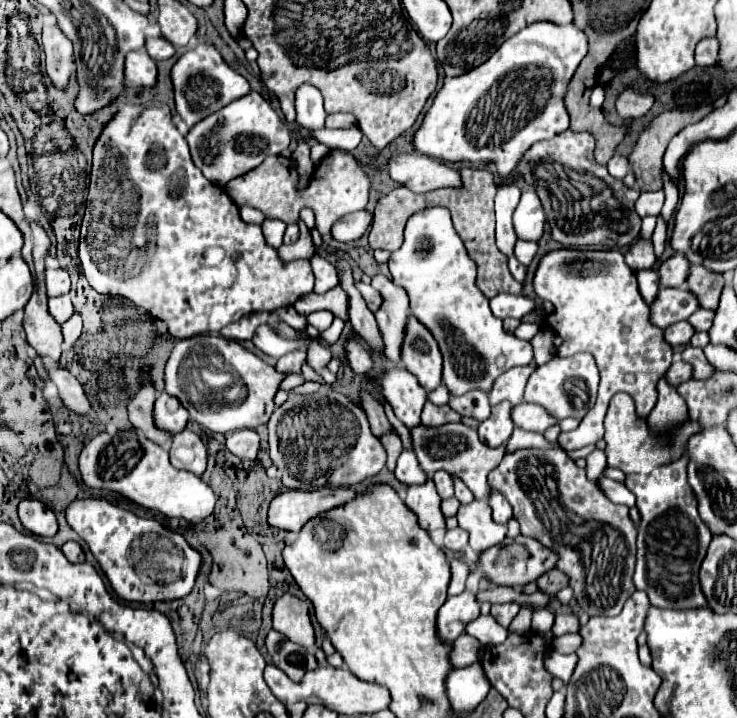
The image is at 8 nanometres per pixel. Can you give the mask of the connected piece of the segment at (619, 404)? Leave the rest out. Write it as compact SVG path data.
M615 394L615 398L609 404L609 412L605 416L605 454L607 454L607 464L611 468L619 468L625 474L649 474L651 470L655 470L655 466L663 466L663 464L671 464L675 460L679 460L685 454L685 446L687 440L697 434L699 430L703 430L701 424L687 420L683 426L675 428L673 432L661 436L661 434L653 434L647 426L645 418L639 418L635 412L635 402L629 394Z

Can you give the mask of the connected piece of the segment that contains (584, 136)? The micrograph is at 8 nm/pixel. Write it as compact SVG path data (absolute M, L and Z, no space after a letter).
M565 130L559 136L551 140L537 142L519 162L517 174L527 182L533 184L539 190L539 198L543 202L547 222L551 228L551 236L555 242L559 242L565 248L625 248L631 246L639 238L641 230L641 218L635 214L635 198L639 198L639 190L629 188L623 184L623 180L613 178L607 172L607 166L597 164L593 158L595 150L595 138L589 132L573 132Z

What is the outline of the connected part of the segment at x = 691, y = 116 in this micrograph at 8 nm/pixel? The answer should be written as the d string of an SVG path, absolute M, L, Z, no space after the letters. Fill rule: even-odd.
M667 110L659 114L639 136L629 160L643 192L663 188L663 150L679 130L697 122L695 110Z

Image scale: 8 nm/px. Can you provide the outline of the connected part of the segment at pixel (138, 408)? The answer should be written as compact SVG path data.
M143 380L141 390L131 398L127 410L129 410L129 420L135 426L137 432L141 432L145 438L159 446L167 446L171 440L171 434L165 430L159 430L153 420L153 404L155 404L155 388L149 380Z

